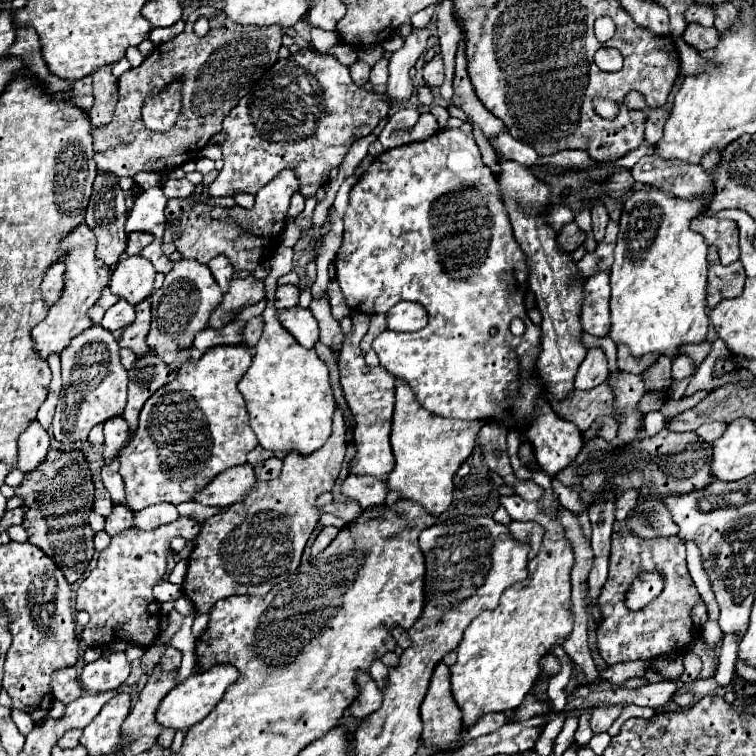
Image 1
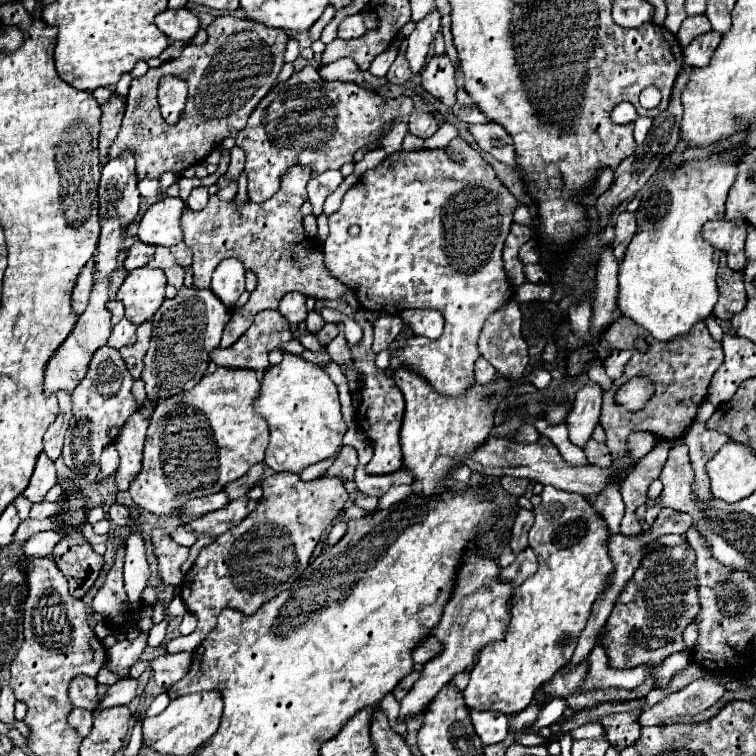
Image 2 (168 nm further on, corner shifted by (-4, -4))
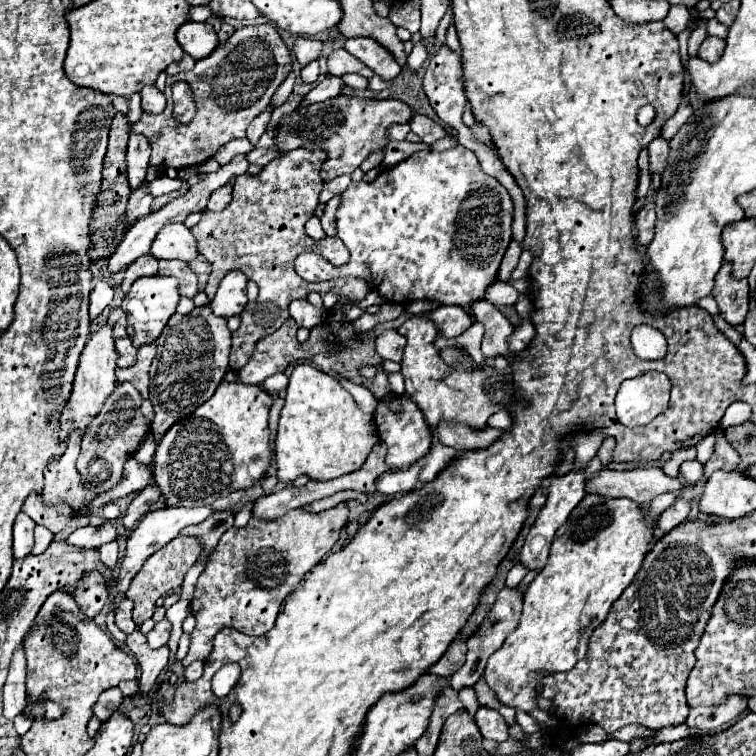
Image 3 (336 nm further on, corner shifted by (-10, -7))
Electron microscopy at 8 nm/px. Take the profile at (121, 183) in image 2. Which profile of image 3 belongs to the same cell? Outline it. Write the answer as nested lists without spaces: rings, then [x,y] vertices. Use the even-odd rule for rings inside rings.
[[[132,134],[128,140],[126,150],[126,172],[128,172],[128,184],[132,190],[140,188],[146,182],[146,170],[148,170],[148,158],[150,158],[150,144],[144,136]]]

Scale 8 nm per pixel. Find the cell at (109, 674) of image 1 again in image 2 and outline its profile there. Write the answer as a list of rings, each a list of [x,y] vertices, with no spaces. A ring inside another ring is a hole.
[[[140,633],[136,639],[124,639],[118,641],[114,647],[108,649],[108,669],[112,669],[114,673],[118,673],[120,677],[128,675],[128,669],[132,667],[132,663],[136,663],[142,655],[142,651],[148,645],[148,633]]]

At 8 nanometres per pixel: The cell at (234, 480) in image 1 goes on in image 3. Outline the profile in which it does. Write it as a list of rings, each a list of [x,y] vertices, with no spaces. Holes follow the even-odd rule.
[[[166,506],[166,508],[160,508],[160,510],[152,510],[148,512],[140,524],[134,528],[134,532],[130,534],[128,538],[128,546],[126,546],[126,556],[122,560],[122,568],[120,568],[120,574],[118,574],[118,588],[120,592],[126,592],[128,586],[130,586],[130,580],[134,578],[134,574],[142,568],[144,560],[154,554],[158,548],[162,548],[164,544],[168,544],[172,538],[176,538],[180,534],[180,530],[184,526],[190,526],[190,524],[200,524],[202,520],[206,520],[208,516],[212,516],[214,510],[212,508],[206,508],[206,506],[200,506],[200,508],[176,508],[176,506]]]

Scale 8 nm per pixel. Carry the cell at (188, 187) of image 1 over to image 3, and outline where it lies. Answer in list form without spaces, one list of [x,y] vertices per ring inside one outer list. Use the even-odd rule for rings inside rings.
[[[226,184],[226,186],[218,188],[214,194],[210,194],[210,200],[208,200],[208,206],[206,208],[208,210],[214,210],[214,212],[226,208],[228,202],[230,202],[230,194],[232,194],[232,184]]]

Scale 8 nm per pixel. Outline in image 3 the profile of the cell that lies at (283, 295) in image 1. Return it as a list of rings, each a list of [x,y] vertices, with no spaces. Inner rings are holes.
[[[294,300],[290,304],[290,316],[300,328],[314,328],[324,320],[324,310],[314,308],[308,300]]]

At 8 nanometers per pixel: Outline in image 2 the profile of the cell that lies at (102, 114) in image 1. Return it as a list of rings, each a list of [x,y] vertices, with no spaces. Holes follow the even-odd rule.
[[[112,95],[112,99],[106,105],[102,105],[102,131],[100,131],[100,147],[98,147],[102,165],[108,161],[110,145],[118,137],[124,109],[126,109],[126,103],[118,95]]]

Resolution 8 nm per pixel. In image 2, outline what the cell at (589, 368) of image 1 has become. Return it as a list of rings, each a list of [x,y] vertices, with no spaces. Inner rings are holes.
[[[586,383],[574,401],[572,413],[566,419],[570,441],[584,449],[588,439],[592,437],[594,427],[600,423],[600,407],[602,407],[602,389],[596,383]]]

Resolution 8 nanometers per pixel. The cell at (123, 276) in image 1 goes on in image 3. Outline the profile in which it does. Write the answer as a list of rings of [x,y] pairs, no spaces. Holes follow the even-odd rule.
[[[144,276],[144,278],[138,278],[130,292],[124,296],[124,302],[122,302],[122,310],[126,312],[128,316],[128,336],[132,338],[134,346],[142,346],[142,344],[148,344],[148,342],[154,342],[162,328],[166,326],[168,318],[176,312],[176,304],[178,304],[178,280],[170,278],[170,276]]]

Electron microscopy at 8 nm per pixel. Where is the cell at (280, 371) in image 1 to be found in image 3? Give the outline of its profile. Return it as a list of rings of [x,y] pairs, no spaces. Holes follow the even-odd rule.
[[[310,364],[294,366],[288,378],[284,408],[280,410],[276,448],[274,448],[276,476],[280,482],[292,482],[302,474],[308,474],[312,480],[330,480],[330,478],[348,474],[364,464],[368,452],[376,442],[378,442],[378,434],[376,434],[374,418],[370,414],[364,416],[364,412],[356,406],[354,398],[340,386],[340,382],[334,376]]]

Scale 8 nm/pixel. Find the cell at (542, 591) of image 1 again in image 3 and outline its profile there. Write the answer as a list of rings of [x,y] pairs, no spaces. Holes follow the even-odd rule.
[[[586,494],[582,498],[582,502],[572,510],[568,522],[558,528],[544,570],[530,582],[524,594],[524,608],[516,630],[504,640],[502,648],[488,658],[484,680],[500,704],[526,714],[532,712],[538,706],[536,688],[540,686],[542,678],[556,672],[568,672],[586,656],[592,630],[602,624],[614,600],[618,600],[618,596],[634,580],[646,552],[650,550],[654,534],[654,528],[644,524],[644,510],[636,502],[626,498],[602,498],[598,494]]]

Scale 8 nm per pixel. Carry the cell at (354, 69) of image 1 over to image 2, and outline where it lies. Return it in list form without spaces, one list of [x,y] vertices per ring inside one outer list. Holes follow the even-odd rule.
[[[348,57],[320,67],[318,73],[320,73],[320,77],[324,81],[352,81],[356,85],[364,85],[360,67],[352,59],[348,59]]]

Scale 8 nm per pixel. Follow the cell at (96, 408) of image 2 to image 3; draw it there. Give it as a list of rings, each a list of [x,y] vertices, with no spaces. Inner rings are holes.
[[[116,382],[114,392],[106,398],[102,406],[102,412],[98,412],[98,416],[94,416],[94,420],[86,428],[76,466],[90,492],[100,494],[100,492],[110,490],[122,476],[124,462],[134,454],[142,438],[148,434],[150,422],[142,416],[140,404],[142,404],[142,396],[136,392],[134,384]]]

